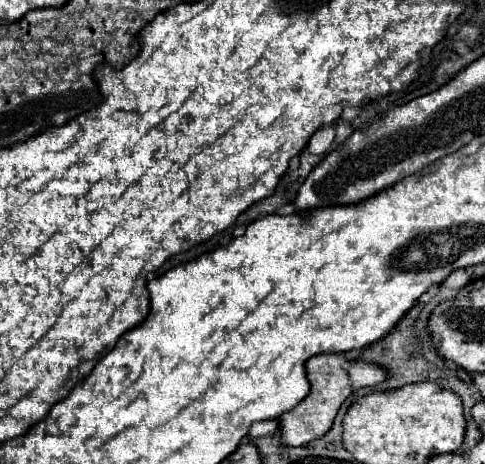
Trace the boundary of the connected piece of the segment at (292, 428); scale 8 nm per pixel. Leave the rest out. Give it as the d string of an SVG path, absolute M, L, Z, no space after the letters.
M322 353L322 355L308 359L306 375L310 381L308 397L304 397L292 411L284 413L278 419L280 439L282 439L282 443L292 445L292 447L306 445L314 439L320 439L332 427L332 421L334 421L342 401L352 391L366 387L366 385L378 385L386 379L386 373L380 367L370 365L370 363L362 363L362 361L346 361L342 357L342 353Z

